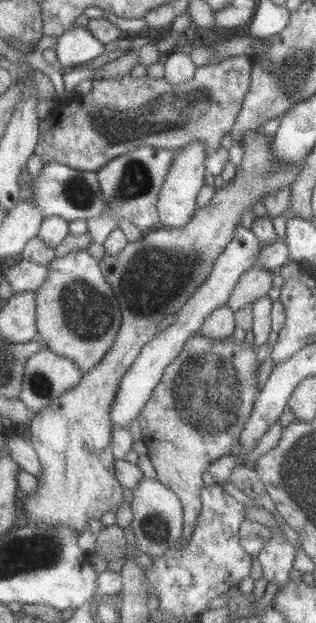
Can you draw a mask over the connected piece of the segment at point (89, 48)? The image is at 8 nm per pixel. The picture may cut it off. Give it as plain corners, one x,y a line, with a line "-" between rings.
79,25
58,38
55,48
64,71
82,68
106,52
105,44
89,27

